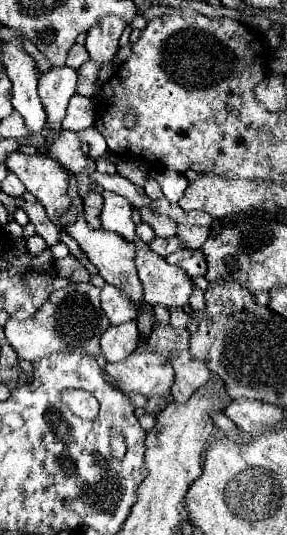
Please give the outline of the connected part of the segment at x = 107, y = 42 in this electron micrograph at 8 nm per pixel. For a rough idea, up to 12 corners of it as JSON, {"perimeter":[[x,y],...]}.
{"perimeter":[[100,18],[86,38],[90,60],[112,62],[124,20]]}

